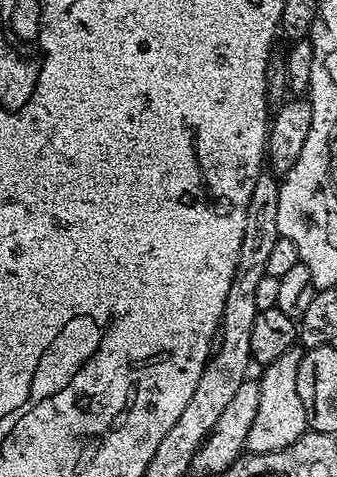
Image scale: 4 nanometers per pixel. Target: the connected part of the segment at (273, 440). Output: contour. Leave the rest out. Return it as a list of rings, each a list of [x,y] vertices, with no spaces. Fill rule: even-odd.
[[[295,347],[288,354],[265,366],[265,373],[258,381],[260,406],[246,438],[246,448],[251,454],[279,451],[306,433],[307,414],[304,413],[304,403],[300,399],[299,390],[296,389],[296,375],[299,372],[301,356],[301,350]]]

